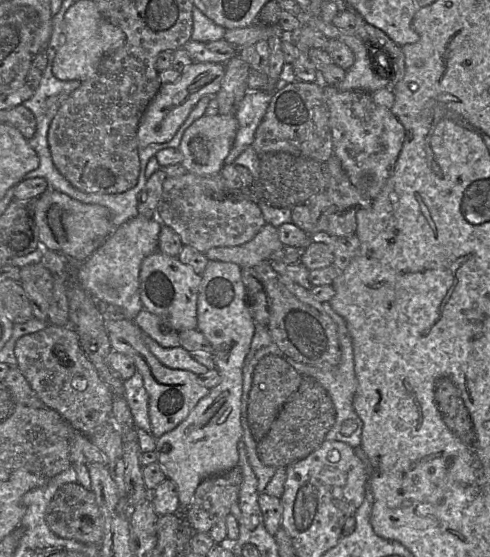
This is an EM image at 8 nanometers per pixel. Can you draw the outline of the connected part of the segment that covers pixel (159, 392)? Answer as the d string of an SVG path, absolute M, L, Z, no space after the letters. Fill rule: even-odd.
M105 317L104 326L112 350L129 357L142 375L149 396L151 434L158 438L176 428L187 418L199 400L208 395L210 389L201 384L196 374L187 370L172 369L161 363L141 338L142 331L133 320L124 317Z

